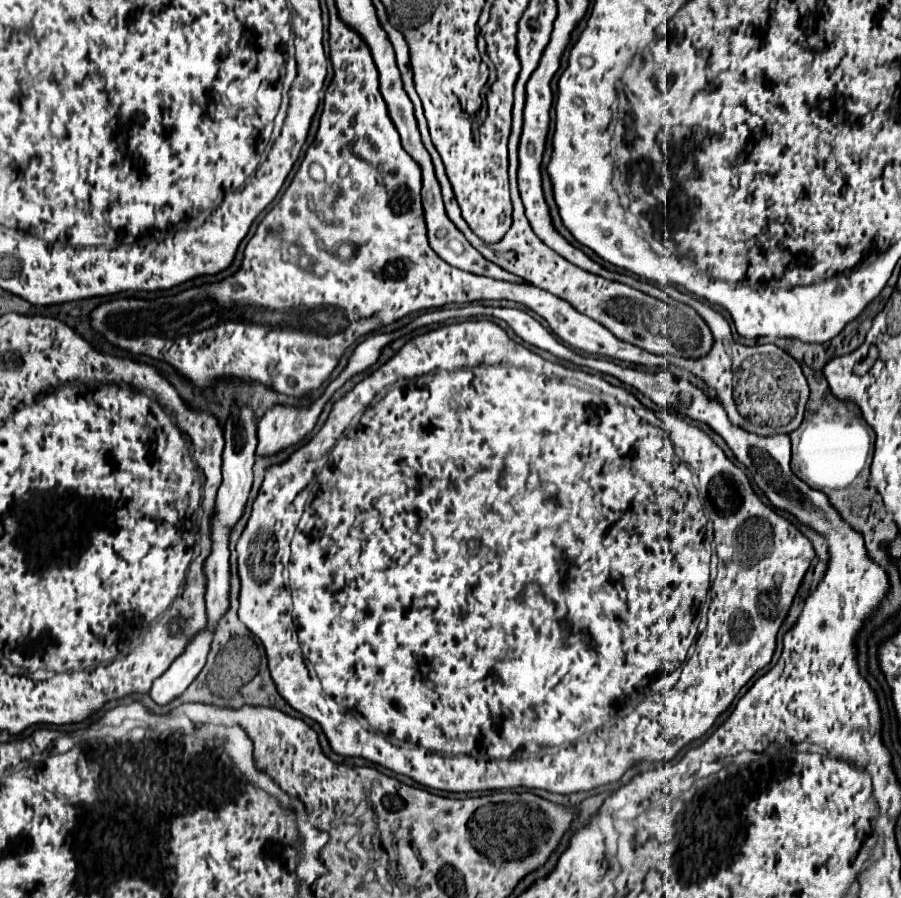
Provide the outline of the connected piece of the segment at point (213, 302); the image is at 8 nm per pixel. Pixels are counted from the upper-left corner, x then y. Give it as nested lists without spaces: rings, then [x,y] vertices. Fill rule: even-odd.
[[[330,14],[330,60],[334,66],[334,78],[326,90],[316,140],[308,148],[302,162],[306,167],[303,168],[301,164],[280,201],[258,224],[256,234],[250,238],[246,246],[242,268],[234,276],[230,276],[228,282],[204,284],[180,292],[176,296],[164,296],[156,300],[134,300],[134,298],[110,300],[92,312],[92,328],[96,332],[100,332],[110,344],[122,350],[128,350],[132,354],[146,354],[154,360],[164,360],[172,364],[182,376],[194,378],[200,390],[214,388],[218,378],[236,376],[244,380],[248,378],[258,380],[282,394],[304,396],[310,390],[318,388],[330,376],[330,372],[340,362],[344,350],[356,338],[380,330],[382,326],[392,324],[410,312],[440,308],[446,304],[476,302],[476,300],[510,300],[524,304],[526,308],[542,316],[550,324],[550,328],[572,348],[638,366],[658,368],[656,354],[644,352],[634,344],[618,340],[610,330],[586,318],[584,314],[574,310],[568,302],[548,294],[546,290],[534,288],[530,284],[512,284],[504,280],[476,276],[446,264],[428,244],[424,212],[420,202],[420,184],[422,184],[420,166],[402,150],[400,136],[392,126],[386,102],[378,90],[376,64],[372,60],[370,48],[366,42],[362,42],[362,38],[356,32],[352,32],[340,20],[338,14]],[[344,154],[348,158],[352,156],[360,160],[368,158],[364,162],[368,164],[372,162],[370,166],[376,164],[374,168],[378,174],[354,180],[356,182],[352,184],[354,188],[346,184],[340,184],[340,190],[330,188],[330,196],[326,188],[324,198],[324,194],[320,194],[320,186],[316,186],[315,181],[312,182],[308,167],[317,162],[326,170],[330,168],[332,162],[336,164],[338,158],[342,166]],[[309,199],[317,199],[317,210],[313,205],[309,206]],[[318,213],[323,213],[323,221]],[[302,215],[306,215],[309,219],[309,234],[302,234]]]

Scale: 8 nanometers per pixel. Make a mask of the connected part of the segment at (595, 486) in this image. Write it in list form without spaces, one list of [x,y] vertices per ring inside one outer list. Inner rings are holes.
[[[468,320],[468,322],[460,322],[460,324],[450,324],[450,326],[440,326],[440,328],[436,328],[436,330],[430,330],[430,332],[426,332],[426,334],[420,334],[420,336],[414,336],[414,338],[412,338],[412,340],[408,340],[408,342],[406,342],[406,344],[404,344],[404,346],[402,346],[402,348],[400,348],[400,350],[398,350],[398,352],[396,352],[396,354],[394,354],[394,356],[392,356],[392,358],[390,358],[390,360],[388,360],[388,362],[384,362],[384,364],[382,364],[382,366],[380,366],[380,368],[376,368],[376,370],[374,370],[374,372],[372,372],[372,374],[370,374],[370,376],[366,376],[366,378],[364,378],[364,380],[362,380],[362,382],[358,382],[358,384],[356,384],[356,386],[354,386],[354,388],[352,388],[352,390],[350,390],[350,392],[346,392],[346,396],[344,396],[344,398],[340,398],[340,400],[338,400],[338,402],[334,402],[334,406],[332,406],[332,412],[330,412],[330,416],[328,416],[328,420],[326,420],[326,422],[324,422],[324,426],[322,426],[322,432],[318,432],[318,434],[316,434],[316,436],[314,436],[314,438],[310,438],[310,442],[308,442],[308,444],[304,444],[304,446],[300,446],[300,450],[296,450],[296,452],[292,452],[292,456],[290,456],[290,458],[288,458],[288,460],[286,460],[286,462],[282,462],[282,464],[276,464],[276,466],[270,466],[270,468],[268,468],[268,470],[266,470],[266,474],[264,474],[264,480],[262,480],[262,486],[260,486],[260,490],[258,490],[258,496],[256,496],[256,500],[254,500],[254,502],[252,502],[252,512],[250,512],[250,518],[248,518],[248,524],[246,524],[246,528],[244,528],[244,532],[242,532],[242,536],[240,536],[240,540],[238,540],[238,544],[236,544],[236,552],[238,552],[238,576],[240,576],[240,596],[238,596],[238,618],[240,618],[240,620],[242,620],[242,622],[244,622],[244,624],[246,624],[246,626],[248,626],[248,628],[250,628],[250,632],[252,632],[252,634],[254,634],[254,636],[256,636],[256,638],[260,638],[260,642],[262,642],[262,646],[264,646],[264,650],[266,650],[266,660],[268,660],[268,670],[270,670],[270,676],[272,676],[272,680],[274,680],[274,684],[276,684],[276,688],[278,688],[278,694],[280,694],[280,696],[282,696],[282,698],[284,698],[284,700],[286,700],[286,702],[288,702],[288,704],[290,704],[290,706],[292,706],[292,708],[294,708],[294,710],[296,710],[296,712],[300,712],[300,714],[302,714],[302,716],[308,716],[308,718],[312,718],[312,720],[314,720],[314,722],[318,722],[318,724],[320,724],[320,726],[322,726],[322,730],[324,730],[324,734],[326,734],[326,738],[328,738],[328,742],[330,742],[330,746],[332,746],[332,750],[334,750],[334,752],[336,752],[336,754],[342,754],[342,756],[358,756],[358,758],[366,758],[366,760],[370,760],[370,762],[374,762],[374,764],[380,764],[380,766],[384,766],[384,768],[388,768],[388,770],[392,770],[392,772],[396,772],[396,774],[404,774],[404,776],[408,776],[408,778],[412,778],[412,780],[414,780],[414,782],[418,782],[418,784],[422,784],[422,786],[426,786],[426,788],[434,788],[434,790],[444,790],[444,792],[488,792],[488,790],[509,790],[509,789],[514,789],[514,788],[527,788],[527,789],[529,789],[529,790],[532,790],[532,789],[540,789],[540,790],[548,790],[548,792],[556,792],[556,794],[572,794],[572,792],[580,792],[580,790],[592,790],[592,788],[598,788],[598,786],[604,786],[604,784],[610,784],[610,782],[616,782],[616,780],[620,780],[620,776],[622,776],[622,774],[624,774],[624,772],[626,772],[626,770],[628,770],[628,768],[632,768],[632,766],[636,766],[636,764],[640,764],[640,762],[660,762],[660,760],[672,760],[672,758],[674,758],[674,756],[676,756],[676,754],[678,754],[678,752],[680,752],[680,750],[682,750],[682,748],[684,748],[684,746],[688,746],[688,744],[690,744],[690,742],[694,742],[694,740],[698,740],[698,738],[702,738],[702,736],[704,736],[704,734],[706,734],[706,732],[708,732],[708,730],[710,730],[710,728],[712,728],[712,726],[714,726],[714,722],[716,722],[716,718],[718,718],[718,716],[720,716],[720,714],[722,714],[722,712],[726,712],[726,710],[728,710],[728,708],[730,708],[730,704],[732,704],[732,702],[734,702],[734,698],[736,698],[736,694],[738,694],[738,692],[740,692],[740,688],[742,688],[742,686],[744,686],[744,684],[746,684],[746,682],[748,682],[748,680],[750,680],[750,678],[752,678],[752,676],[754,676],[754,674],[756,674],[756,672],[758,672],[758,670],[762,670],[762,668],[764,668],[764,666],[768,666],[768,664],[770,664],[770,660],[772,660],[772,656],[774,656],[774,650],[776,650],[776,636],[778,636],[778,630],[780,630],[780,626],[782,626],[782,624],[784,624],[784,620],[786,620],[786,616],[788,616],[788,610],[790,610],[790,606],[792,606],[792,602],[794,602],[794,596],[796,596],[796,592],[798,592],[798,588],[800,588],[800,584],[802,584],[802,580],[804,580],[804,574],[806,574],[806,572],[808,572],[808,568],[810,568],[810,564],[812,564],[812,560],[814,560],[814,556],[816,556],[816,552],[814,552],[814,546],[812,546],[812,542],[810,542],[810,540],[808,540],[808,538],[806,538],[806,536],[804,536],[804,534],[802,534],[802,532],[800,532],[800,530],[798,530],[798,528],[796,528],[796,526],[794,526],[794,524],[792,524],[792,522],[788,522],[788,520],[786,520],[786,518],[784,518],[784,516],[780,516],[780,514],[776,514],[776,512],[774,512],[774,510],[772,510],[772,508],[770,508],[770,506],[766,506],[766,504],[764,504],[764,502],[762,502],[762,500],[760,500],[760,498],[758,498],[758,496],[756,496],[756,492],[754,492],[754,490],[752,490],[752,484],[750,484],[750,480],[748,480],[748,478],[746,478],[746,474],[744,474],[744,472],[742,472],[742,470],[740,470],[740,468],[738,468],[738,466],[734,466],[734,464],[732,464],[732,462],[730,462],[730,460],[728,460],[728,458],[726,458],[726,454],[724,454],[724,452],[722,452],[722,450],[720,450],[720,448],[718,448],[718,444],[716,444],[716,442],[714,442],[714,440],[712,440],[712,438],[710,438],[710,436],[708,436],[708,434],[704,434],[704,432],[702,432],[702,430],[700,430],[700,428],[696,428],[696,426],[692,426],[692,424],[688,424],[688,422],[684,422],[684,420],[682,420],[682,418],[674,418],[674,422],[672,422],[672,424],[670,424],[670,434],[668,434],[668,422],[662,422],[662,420],[658,420],[658,418],[656,418],[656,416],[654,416],[654,412],[650,412],[650,409],[648,409],[648,408],[647,408],[647,407],[645,407],[645,406],[644,406],[644,405],[642,405],[642,404],[641,404],[641,403],[640,403],[640,402],[639,402],[639,400],[638,400],[638,399],[637,399],[637,398],[636,398],[636,397],[635,397],[635,396],[633,396],[633,395],[632,395],[632,394],[631,394],[631,393],[630,393],[630,392],[628,392],[628,391],[627,391],[627,390],[625,390],[625,389],[624,389],[624,388],[622,388],[622,387],[617,387],[617,386],[613,386],[613,385],[611,385],[611,384],[610,384],[610,383],[608,383],[608,382],[606,382],[606,380],[604,380],[604,379],[603,379],[603,378],[600,378],[600,376],[595,376],[595,375],[592,375],[592,374],[589,374],[589,373],[587,373],[587,372],[584,372],[584,371],[583,371],[583,370],[582,370],[582,369],[580,369],[580,368],[567,368],[567,367],[566,367],[566,366],[560,366],[560,364],[556,364],[556,362],[546,362],[546,360],[542,360],[542,358],[538,358],[538,356],[536,356],[536,354],[534,354],[534,352],[530,352],[530,350],[528,350],[528,348],[524,348],[524,346],[522,346],[522,344],[516,344],[516,342],[514,342],[514,340],[510,340],[510,338],[508,338],[508,334],[506,334],[506,332],[504,332],[504,330],[502,330],[502,328],[500,328],[500,326],[498,326],[498,324],[494,324],[494,322],[490,322],[490,320]],[[316,440],[324,440],[324,442],[322,442],[322,444],[324,444],[324,448],[322,448],[322,452],[324,452],[324,454],[326,454],[326,456],[328,456],[328,454],[330,454],[330,452],[332,452],[332,454],[330,454],[330,456],[328,456],[328,458],[326,458],[326,464],[324,464],[324,470],[316,470]],[[318,474],[320,474],[320,482],[316,482],[316,494],[312,494],[312,502],[308,502],[308,506],[304,506],[304,514],[302,514],[302,518],[296,518],[296,522],[298,522],[298,520],[300,520],[300,522],[298,522],[298,528],[296,528],[296,522],[292,522],[292,506],[296,506],[296,504],[294,504],[294,498],[296,498],[296,496],[298,496],[298,494],[300,494],[300,492],[302,492],[302,490],[304,490],[304,488],[306,488],[306,486],[308,486],[308,484],[310,484],[310,482],[312,482],[312,480],[316,480],[316,476],[318,476]],[[703,508],[704,508],[704,510],[708,510],[708,518],[710,518],[710,520],[712,520],[712,524],[714,524],[714,538],[716,538],[716,550],[718,550],[718,558],[720,558],[720,568],[718,568],[718,571],[717,571],[717,575],[716,575],[716,578],[715,578],[715,579],[714,579],[714,581],[713,581],[713,582],[712,582],[712,585],[711,585],[711,589],[710,589],[710,548],[708,548],[708,546],[704,546],[704,530],[702,530],[702,526],[704,526],[704,512],[702,512],[702,511],[703,511]],[[292,528],[296,528],[296,532],[294,532],[294,538],[292,538],[292,542],[290,542],[290,550],[292,550],[292,556],[290,556],[290,564],[288,564],[288,570],[290,570],[290,580],[288,580],[288,570],[286,570],[286,566],[284,566],[284,564],[282,564],[282,554],[280,554],[280,544],[282,544],[282,542],[288,542],[288,538],[290,538],[290,532],[292,532]],[[708,590],[710,590],[710,597],[711,597],[711,603],[710,603],[710,607],[709,607],[709,611],[708,611],[708,623],[707,623],[707,626],[706,626],[706,630],[704,630],[704,632],[702,632],[702,634],[700,634],[700,636],[698,636],[698,644],[696,644],[696,650],[694,650],[694,654],[692,654],[692,656],[691,656],[691,657],[690,657],[690,658],[689,658],[689,659],[687,659],[687,661],[686,661],[686,662],[685,662],[685,663],[684,663],[684,660],[686,660],[686,652],[688,652],[688,648],[690,648],[690,647],[691,647],[691,646],[692,646],[692,644],[693,644],[693,643],[694,643],[694,642],[695,642],[695,640],[696,640],[696,638],[697,638],[697,635],[698,635],[698,634],[699,634],[699,630],[698,630],[698,626],[699,626],[699,623],[700,623],[700,615],[699,615],[699,614],[698,614],[698,608],[700,608],[700,604],[704,604],[704,600],[706,600],[706,596],[708,596]],[[668,683],[676,683],[676,684],[674,684],[674,688],[668,688]]]

